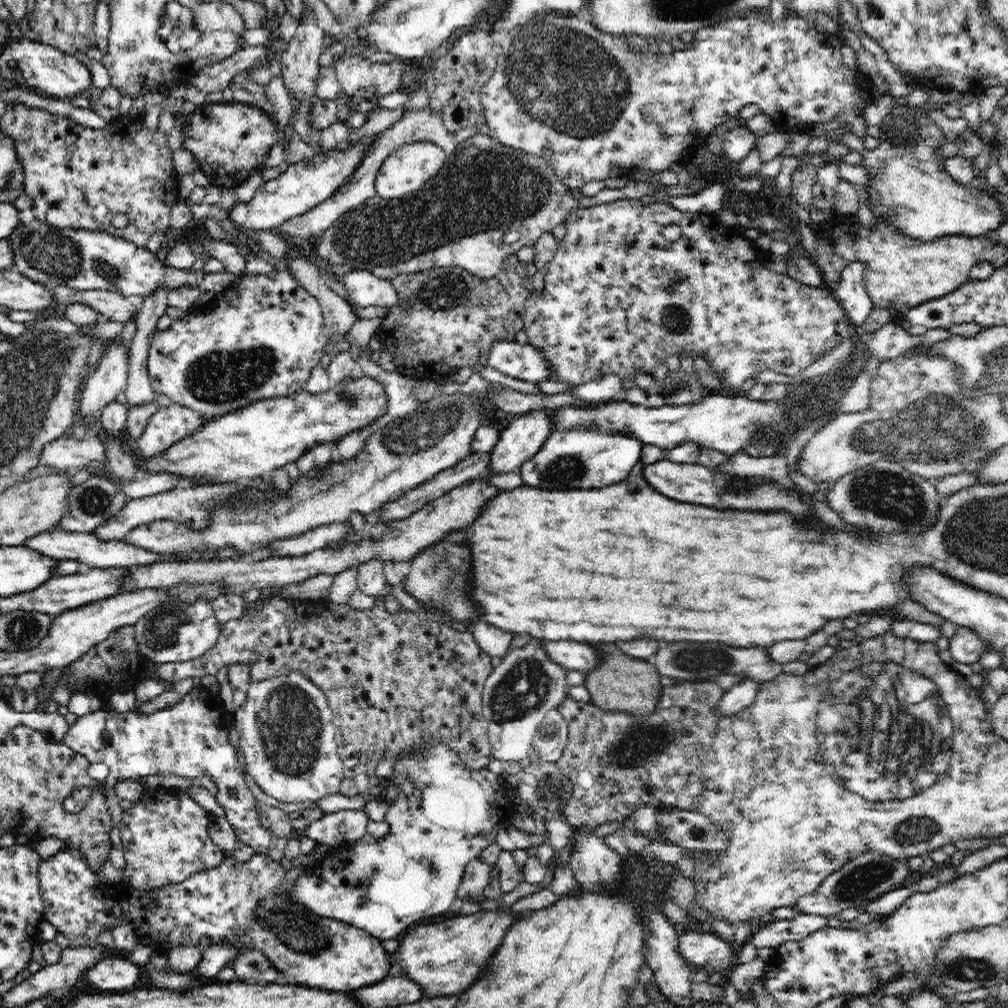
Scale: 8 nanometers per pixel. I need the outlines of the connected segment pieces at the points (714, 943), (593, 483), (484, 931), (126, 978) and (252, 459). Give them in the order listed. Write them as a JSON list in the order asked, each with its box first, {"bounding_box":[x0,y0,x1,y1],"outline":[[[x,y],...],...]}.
[{"bounding_box":[677,930,736,974],"outline":[[[680,930],[677,946],[680,956],[684,957],[684,961],[691,966],[696,966],[697,969],[707,969],[709,974],[717,971],[728,973],[733,967],[733,960],[736,956],[736,947],[732,947],[728,941],[715,933],[697,933]]]},{"bounding_box":[520,424,644,491],"outline":[[[595,424],[580,428],[560,429],[546,438],[544,446],[520,466],[526,487],[552,491],[594,489],[612,486],[628,479],[637,465],[641,465],[644,442],[631,432],[608,431]]]},{"bounding_box":[393,909,519,998],"outline":[[[506,909],[476,912],[456,916],[429,925],[416,925],[414,930],[399,942],[393,960],[401,967],[404,976],[420,985],[426,998],[450,996],[466,991],[480,979],[504,940],[504,934],[519,919],[519,914]]]},{"bounding_box":[86,955,142,992],"outline":[[[122,955],[102,960],[86,974],[87,980],[101,992],[122,992],[132,990],[142,984],[142,970]]]},{"bounding_box":[143,373,388,485],"outline":[[[358,373],[346,377],[341,383],[335,383],[326,392],[309,393],[303,391],[291,396],[282,396],[266,400],[258,400],[248,404],[248,407],[240,408],[240,411],[228,412],[226,415],[215,415],[211,419],[206,418],[203,428],[192,432],[177,444],[172,444],[168,451],[160,456],[150,456],[143,460],[143,468],[150,473],[177,474],[181,478],[189,478],[191,482],[201,482],[201,485],[213,485],[232,483],[239,478],[250,478],[257,481],[263,479],[278,468],[284,468],[290,462],[296,462],[308,448],[316,444],[334,444],[342,440],[344,436],[352,434],[354,430],[360,430],[364,426],[374,424],[380,416],[384,416],[388,410],[388,396],[384,384],[370,375]]]}]

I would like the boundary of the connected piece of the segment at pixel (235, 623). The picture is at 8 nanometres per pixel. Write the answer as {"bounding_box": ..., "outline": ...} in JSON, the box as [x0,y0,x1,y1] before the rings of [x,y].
{"bounding_box":[147,596,495,770],"outline":[[[280,596],[258,599],[244,606],[242,617],[224,624],[219,639],[207,653],[186,662],[147,663],[147,666],[152,679],[166,681],[170,685],[186,678],[216,675],[220,667],[236,663],[250,664],[254,683],[284,676],[290,671],[300,671],[327,694],[337,731],[335,742],[340,761],[366,754],[379,762],[388,752],[386,756],[394,765],[409,753],[424,752],[429,744],[444,744],[460,757],[460,762],[468,770],[487,768],[495,760],[482,703],[484,686],[494,672],[491,656],[480,649],[472,633],[456,632],[446,625],[442,628],[438,621],[404,608],[390,613],[386,611],[386,602],[385,596],[377,598],[373,608],[362,610],[352,609],[348,603],[324,602],[324,620],[320,626],[316,624],[322,610],[320,601],[310,603],[312,610],[316,610],[317,605],[318,610],[308,614],[308,620],[302,620],[291,599]]]}

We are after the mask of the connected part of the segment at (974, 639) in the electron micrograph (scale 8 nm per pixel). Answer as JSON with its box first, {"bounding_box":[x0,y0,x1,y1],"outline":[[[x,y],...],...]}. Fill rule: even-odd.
{"bounding_box":[948,627,988,664],"outline":[[[959,627],[949,640],[948,650],[955,662],[972,664],[988,652],[988,643],[982,641],[978,633],[968,627]]]}

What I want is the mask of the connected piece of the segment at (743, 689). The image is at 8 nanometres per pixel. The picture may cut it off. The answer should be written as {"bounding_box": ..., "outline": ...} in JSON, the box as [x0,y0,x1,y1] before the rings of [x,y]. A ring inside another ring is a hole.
{"bounding_box":[718,679,760,717],"outline":[[[744,679],[741,684],[730,688],[718,702],[718,715],[720,717],[736,716],[748,706],[752,706],[760,685],[752,680]]]}

